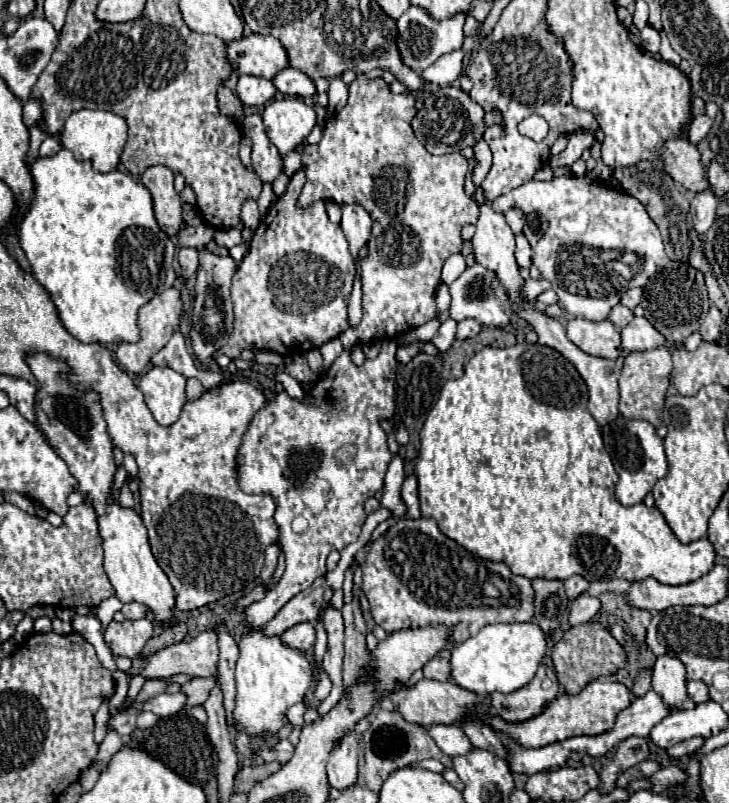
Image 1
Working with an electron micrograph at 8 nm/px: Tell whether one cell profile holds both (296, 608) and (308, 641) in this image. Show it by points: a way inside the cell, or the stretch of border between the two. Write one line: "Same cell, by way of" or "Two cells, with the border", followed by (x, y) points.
Two cells, with the border (281, 636), (283, 633), (285, 633), (285, 631), (287, 631), (287, 629), (291, 629), (291, 627), (294, 627), (295, 625), (304, 622), (314, 623)

